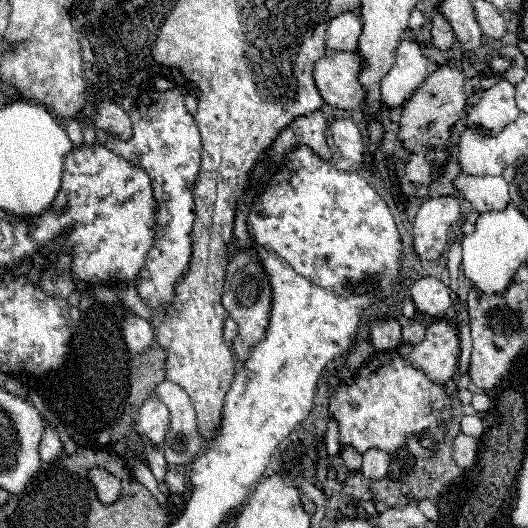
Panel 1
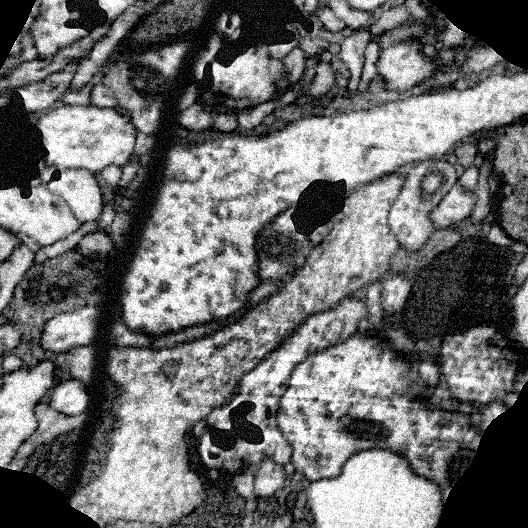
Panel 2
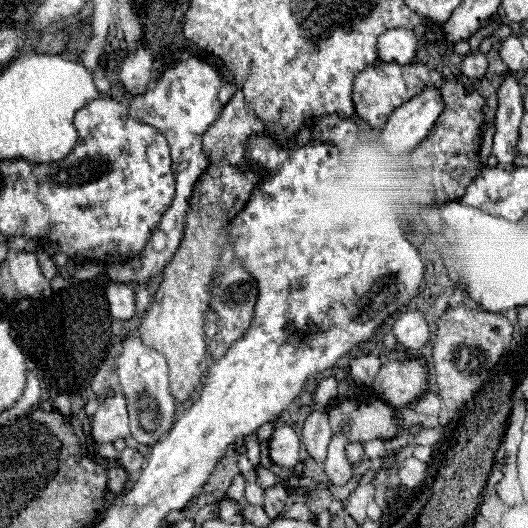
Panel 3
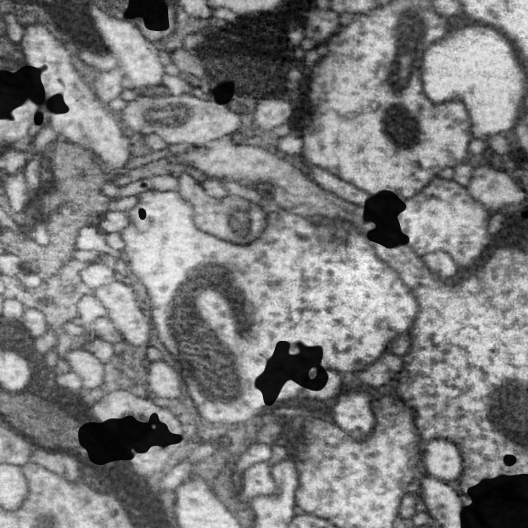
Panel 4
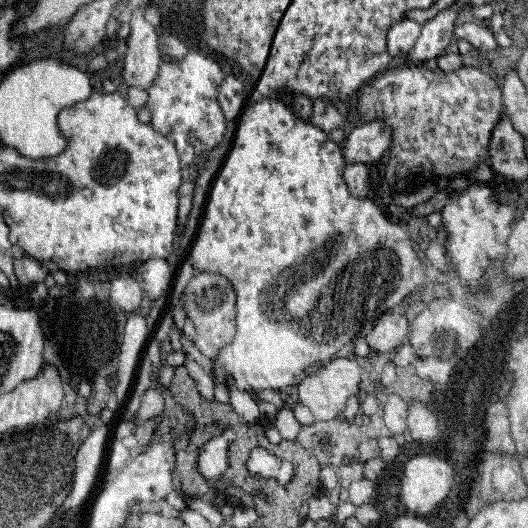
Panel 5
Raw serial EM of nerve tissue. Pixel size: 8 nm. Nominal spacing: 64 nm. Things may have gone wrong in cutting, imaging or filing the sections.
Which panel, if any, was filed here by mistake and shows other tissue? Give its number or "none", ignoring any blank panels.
none

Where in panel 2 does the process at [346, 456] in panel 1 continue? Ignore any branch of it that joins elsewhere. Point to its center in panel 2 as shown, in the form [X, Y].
[294, 62]

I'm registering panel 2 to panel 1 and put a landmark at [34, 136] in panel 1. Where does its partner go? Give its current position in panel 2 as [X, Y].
[342, 505]

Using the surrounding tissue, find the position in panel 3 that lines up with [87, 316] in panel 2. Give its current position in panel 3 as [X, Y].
[423, 125]

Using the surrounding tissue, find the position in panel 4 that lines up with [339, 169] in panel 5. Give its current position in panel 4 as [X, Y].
[333, 369]

